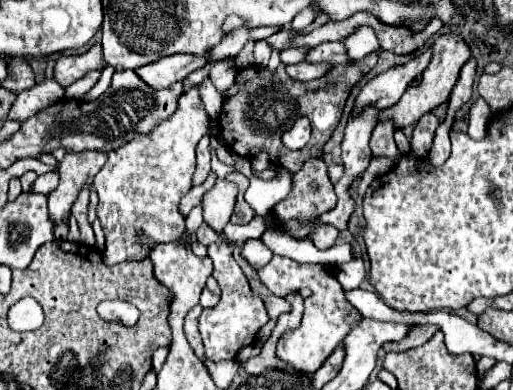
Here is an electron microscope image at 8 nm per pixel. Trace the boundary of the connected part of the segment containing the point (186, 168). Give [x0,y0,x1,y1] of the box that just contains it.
[93,87,209,265]

